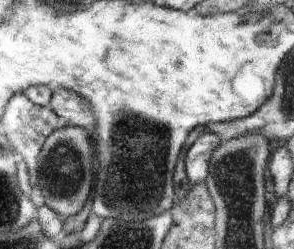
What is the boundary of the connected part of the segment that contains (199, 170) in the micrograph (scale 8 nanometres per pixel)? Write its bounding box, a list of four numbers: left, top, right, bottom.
[184,131,221,185]

